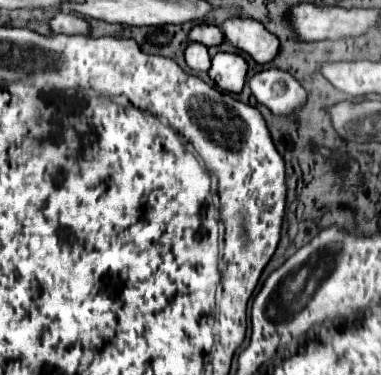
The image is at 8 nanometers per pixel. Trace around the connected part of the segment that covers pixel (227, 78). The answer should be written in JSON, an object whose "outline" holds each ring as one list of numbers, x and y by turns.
{"outline":[[216,53,212,57,212,67,208,71,210,79,218,85,218,89,228,93,240,93,246,81,248,65,236,53]]}

